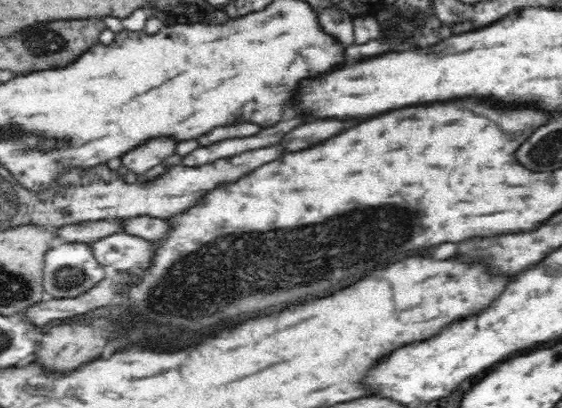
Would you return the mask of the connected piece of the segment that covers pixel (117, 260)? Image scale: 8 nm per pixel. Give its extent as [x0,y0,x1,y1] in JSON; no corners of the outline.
[88,232,152,272]

